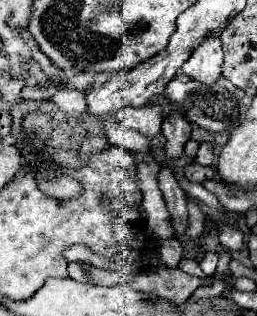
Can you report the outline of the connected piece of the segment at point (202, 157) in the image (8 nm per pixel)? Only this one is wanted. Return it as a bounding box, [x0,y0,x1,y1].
[195,143,213,165]

